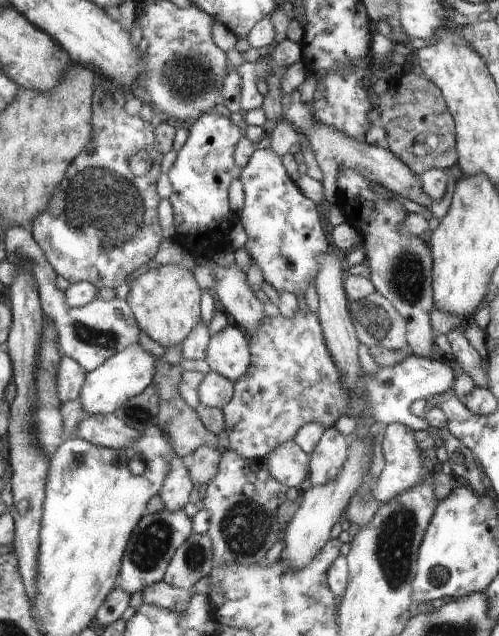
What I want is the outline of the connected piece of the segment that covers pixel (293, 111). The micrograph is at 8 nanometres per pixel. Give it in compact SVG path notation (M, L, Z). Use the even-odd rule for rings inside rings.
M295 88L290 93L291 102L289 106L283 110L283 117L287 118L294 128L301 131L309 140L312 152L315 155L315 160L323 173L322 185L324 188L324 201L326 207L337 205L336 191L337 191L337 174L343 168L351 168L351 170L359 170L361 174L365 174L365 178L372 179L380 186L385 187L393 193L397 193L404 198L417 202L417 204L430 207L433 200L421 190L421 184L418 182L418 176L402 161L397 158L385 145L377 146L370 145L364 142L357 142L345 134L341 134L339 130L333 130L329 126L317 124L313 120L313 111L310 105L303 103L301 100L301 93L299 88Z

